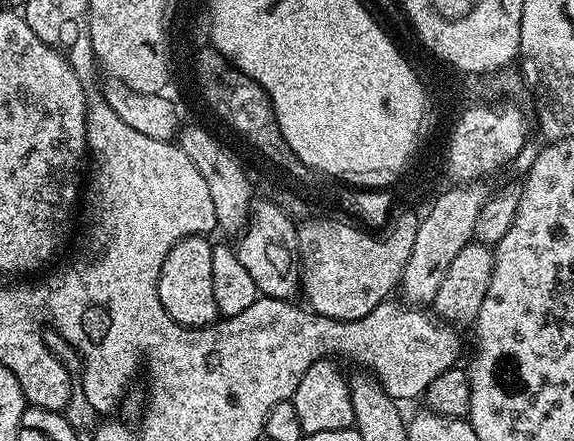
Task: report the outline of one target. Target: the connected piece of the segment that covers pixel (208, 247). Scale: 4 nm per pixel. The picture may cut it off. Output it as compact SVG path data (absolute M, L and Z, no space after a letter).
M202 235L177 238L164 259L159 260L158 297L162 301L162 309L166 309L166 313L170 313L170 317L174 317L174 321L183 327L207 327L218 318L214 301L214 273L210 262L213 244L208 241Z

